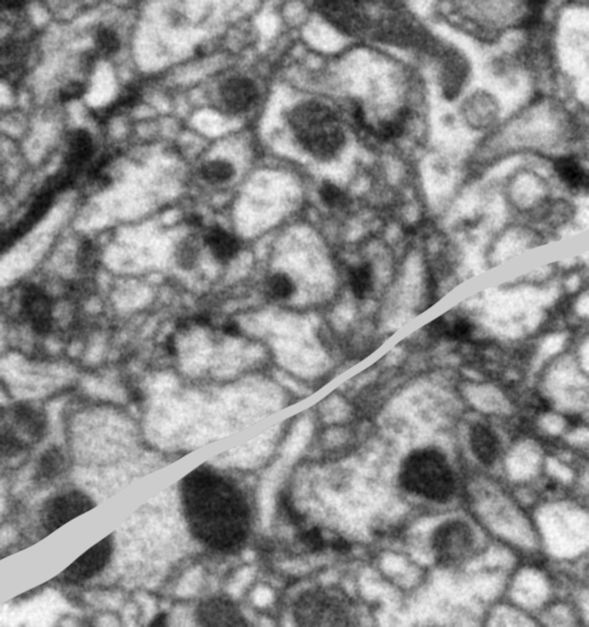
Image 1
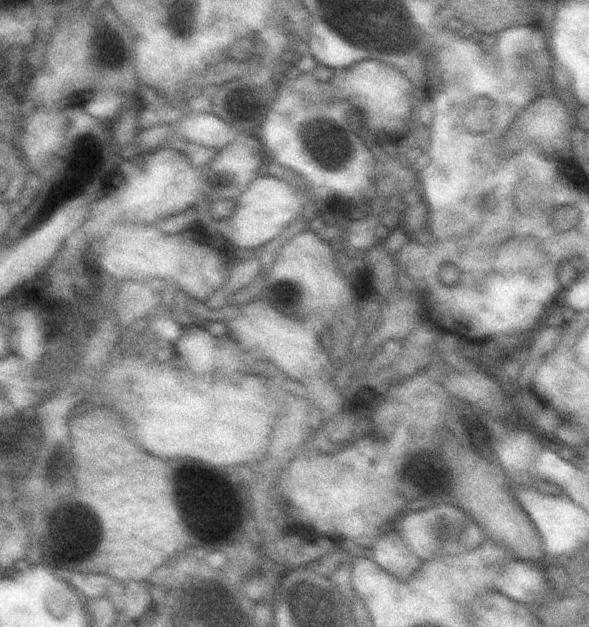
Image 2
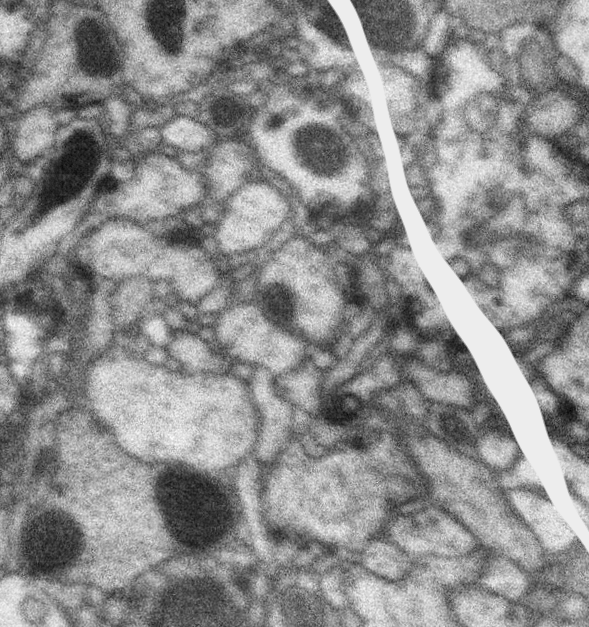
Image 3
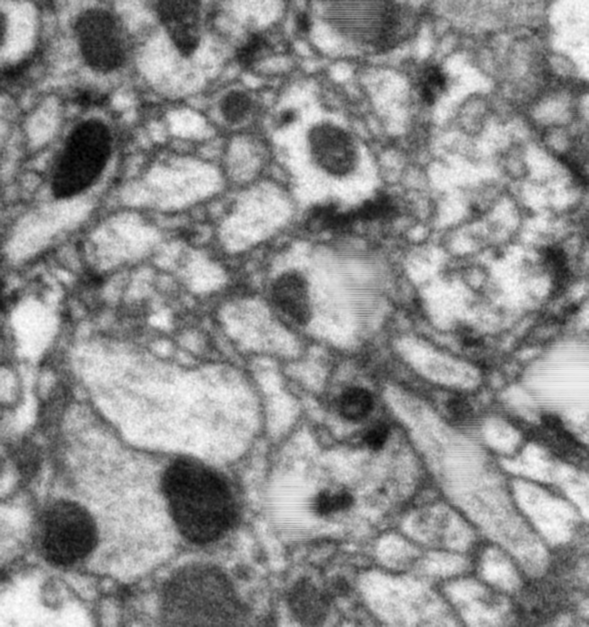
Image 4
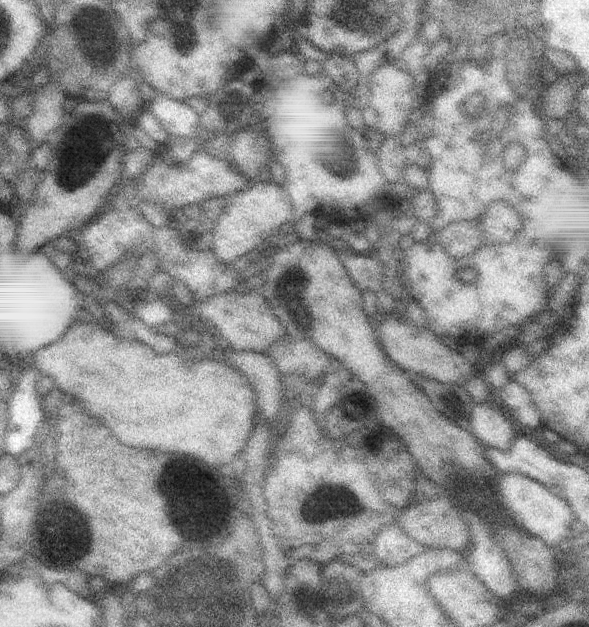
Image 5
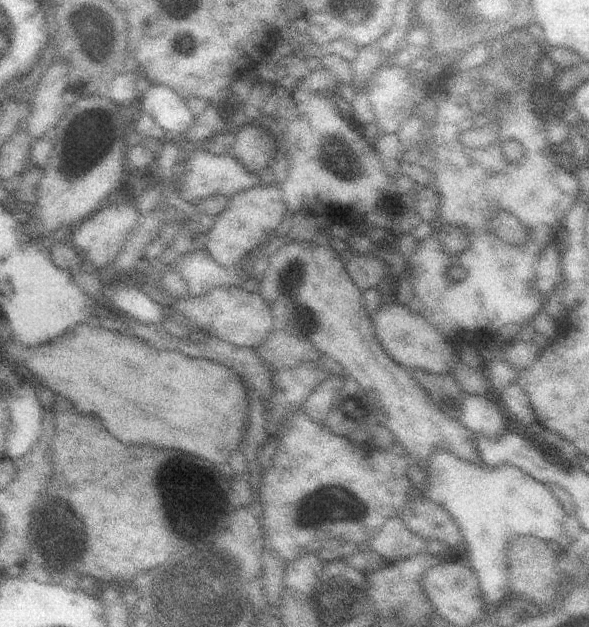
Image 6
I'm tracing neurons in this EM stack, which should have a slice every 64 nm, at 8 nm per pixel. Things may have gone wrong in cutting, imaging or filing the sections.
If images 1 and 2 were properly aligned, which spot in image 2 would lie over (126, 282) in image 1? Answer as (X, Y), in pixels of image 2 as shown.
(129, 288)

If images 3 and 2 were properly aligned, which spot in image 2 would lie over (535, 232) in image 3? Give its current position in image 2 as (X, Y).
(526, 236)

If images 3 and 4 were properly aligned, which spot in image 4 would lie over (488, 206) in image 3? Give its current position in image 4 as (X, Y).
(480, 210)

